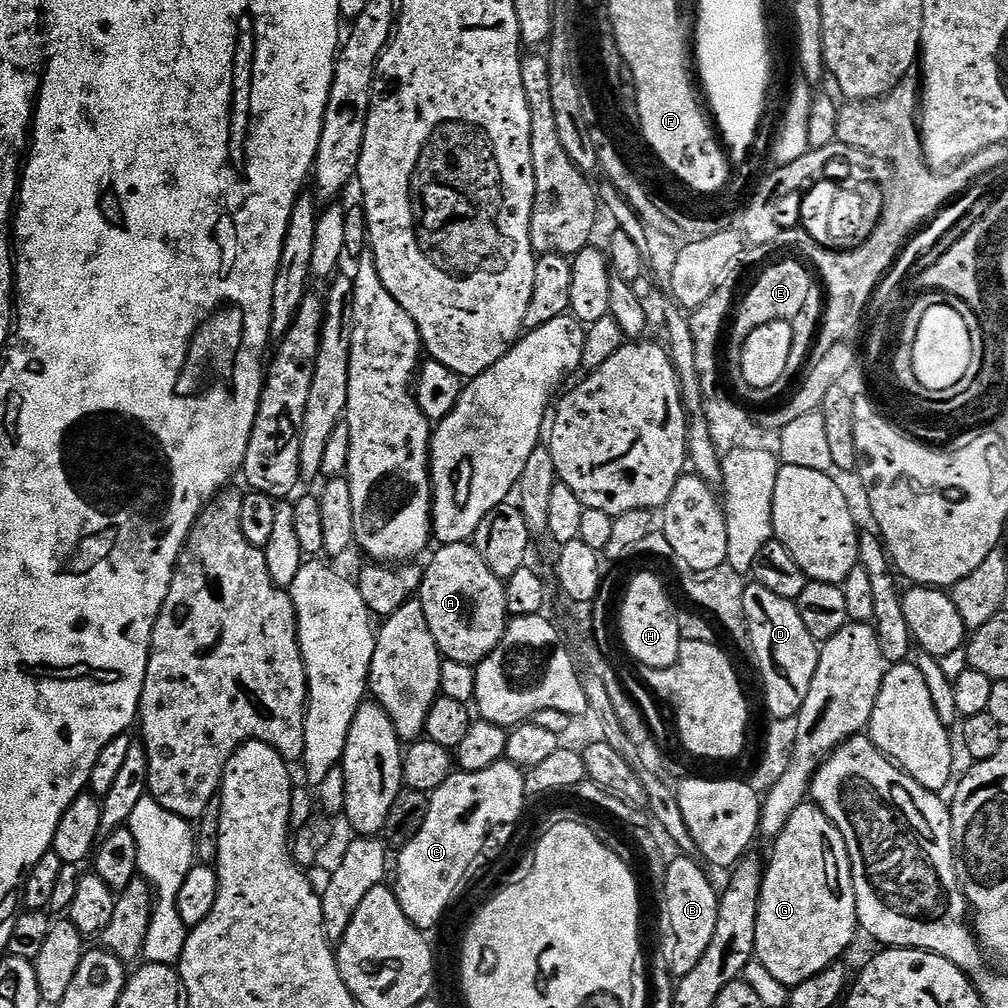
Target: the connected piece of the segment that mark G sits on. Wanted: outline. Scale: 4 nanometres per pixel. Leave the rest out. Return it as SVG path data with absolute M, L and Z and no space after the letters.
M805 802L798 806L798 810L794 810L794 814L790 814L790 822L786 822L786 826L782 830L782 834L777 836L772 848L772 861L767 861L764 870L764 881L762 882L762 890L760 891L760 909L758 910L758 926L756 927L756 955L755 959L760 961L762 966L766 968L789 990L797 988L802 982L806 982L810 978L814 978L814 974L818 974L822 970L826 970L832 964L837 963L841 959L840 955L847 950L852 944L852 939L858 933L858 925L856 923L856 895L854 894L854 878L852 877L852 863L850 862L850 854L846 850L846 842L842 838L842 834L834 826L834 822L830 822L830 818L822 809L817 808L815 803Z

